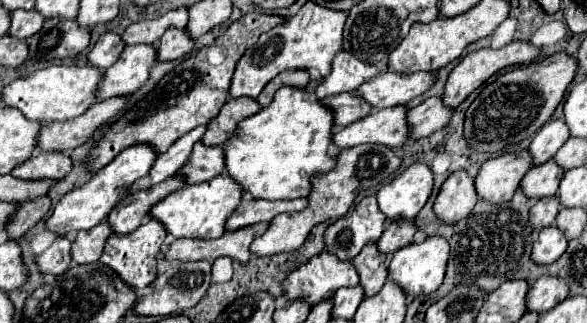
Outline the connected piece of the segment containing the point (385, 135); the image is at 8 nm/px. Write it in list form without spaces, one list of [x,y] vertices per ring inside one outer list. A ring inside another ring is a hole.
[[[406,107],[374,111],[348,127],[336,129],[332,135],[332,145],[336,149],[350,149],[362,143],[374,143],[398,149],[408,141],[408,123],[404,123],[404,113]]]

